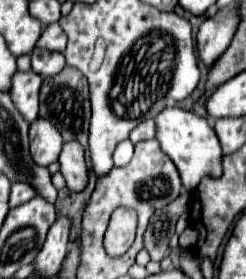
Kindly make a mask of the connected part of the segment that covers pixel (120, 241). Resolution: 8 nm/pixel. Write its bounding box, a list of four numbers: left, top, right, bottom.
[104,209,136,257]

